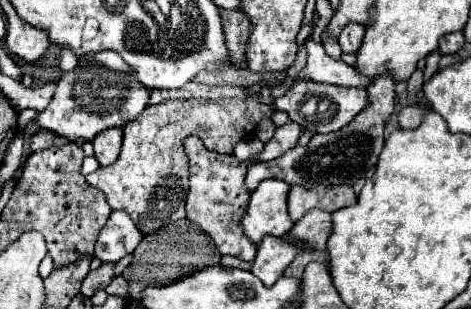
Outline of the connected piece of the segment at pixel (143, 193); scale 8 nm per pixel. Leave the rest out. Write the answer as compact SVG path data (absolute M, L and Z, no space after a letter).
M169 99L159 105L149 105L135 121L125 125L123 147L117 161L109 167L99 167L95 173L87 175L87 183L105 193L111 209L127 209L127 213L131 213L131 219L139 225L141 233L153 233L169 221L185 219L185 201L189 195L189 159L183 151L183 141L189 135L197 135L207 149L231 155L235 145L245 137L253 137L259 123L263 119L269 119L273 113L273 107L255 99Z

